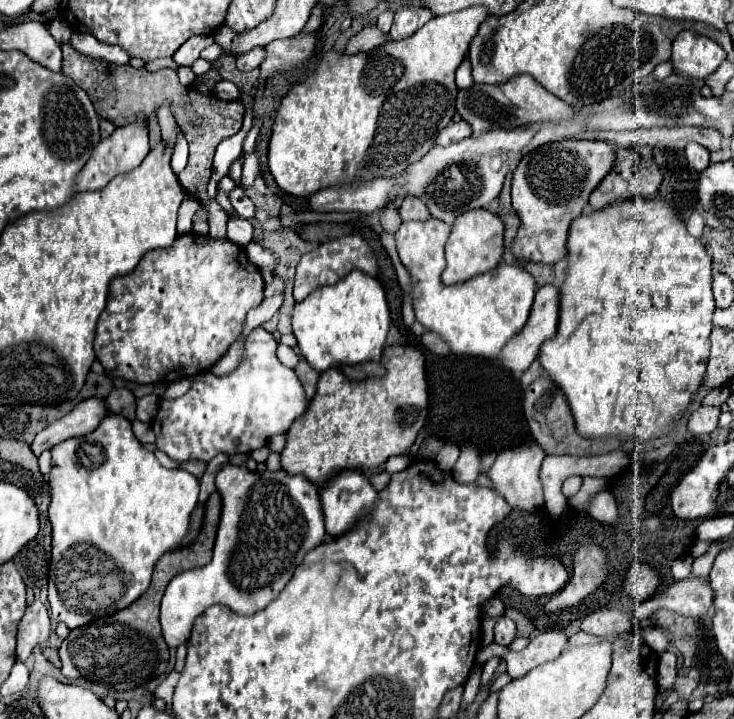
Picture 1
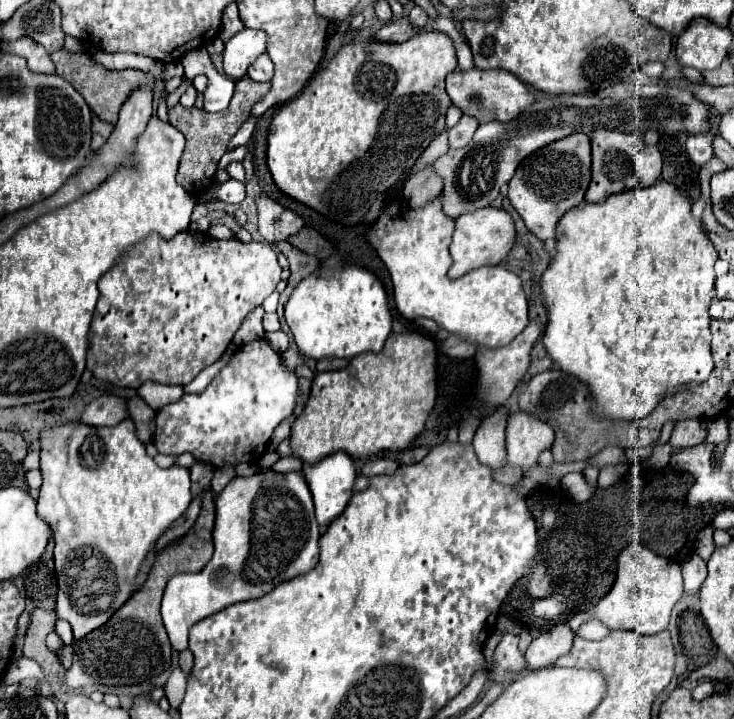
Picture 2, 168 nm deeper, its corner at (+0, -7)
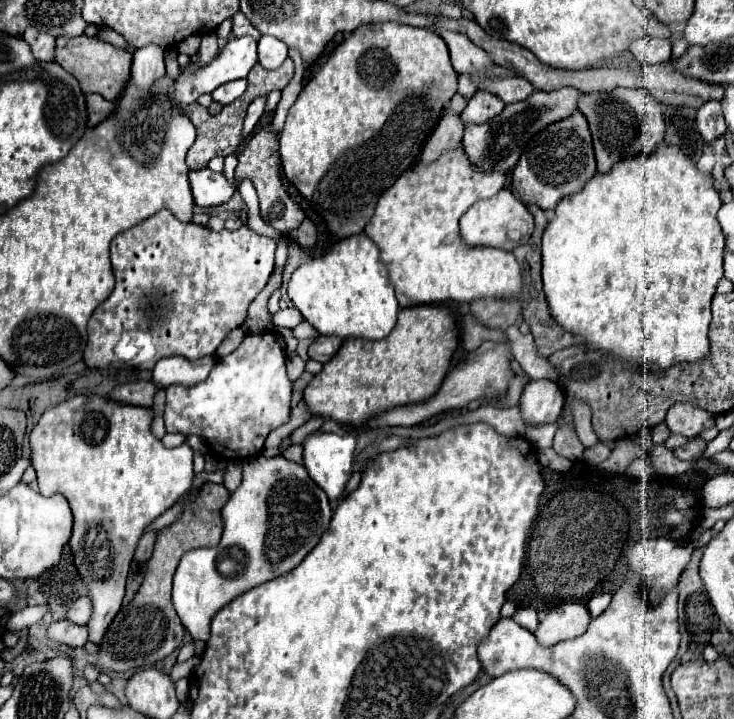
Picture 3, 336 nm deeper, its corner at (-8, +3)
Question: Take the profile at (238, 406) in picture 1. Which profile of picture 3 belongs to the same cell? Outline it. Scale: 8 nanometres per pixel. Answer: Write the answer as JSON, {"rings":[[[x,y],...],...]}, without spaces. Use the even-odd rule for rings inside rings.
{"rings":[[[275,332],[263,334],[249,334],[241,342],[241,346],[225,358],[219,358],[213,366],[207,380],[185,388],[185,386],[169,386],[167,388],[167,402],[165,402],[165,428],[167,432],[179,434],[197,434],[207,442],[207,448],[221,458],[235,460],[235,458],[249,458],[257,456],[263,450],[265,438],[271,430],[283,426],[289,420],[291,410],[291,388],[293,382],[287,376],[287,358],[277,340]]]}

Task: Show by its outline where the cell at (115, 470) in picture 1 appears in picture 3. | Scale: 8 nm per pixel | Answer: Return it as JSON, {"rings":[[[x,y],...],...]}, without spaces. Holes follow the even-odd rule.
{"rings":[[[75,396],[45,410],[29,434],[41,494],[63,494],[73,510],[69,546],[93,604],[87,628],[95,644],[121,608],[129,564],[145,528],[193,486],[193,450],[187,444],[167,450],[151,434],[151,420],[151,408]]]}

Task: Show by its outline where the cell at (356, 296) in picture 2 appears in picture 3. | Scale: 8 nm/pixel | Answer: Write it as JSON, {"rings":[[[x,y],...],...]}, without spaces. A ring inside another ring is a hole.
{"rings":[[[357,234],[337,242],[327,254],[313,258],[311,262],[301,264],[289,280],[289,298],[293,306],[303,314],[303,318],[321,334],[321,336],[339,336],[347,338],[365,338],[365,340],[383,340],[395,328],[399,302],[395,298],[393,284],[389,282],[389,272],[381,262],[379,248],[365,234]]]}

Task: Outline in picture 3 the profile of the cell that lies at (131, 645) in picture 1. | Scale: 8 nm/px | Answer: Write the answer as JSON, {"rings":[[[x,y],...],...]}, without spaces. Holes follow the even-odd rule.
{"rings":[[[205,482],[197,498],[191,504],[187,504],[181,518],[169,528],[165,528],[163,532],[159,532],[155,552],[147,562],[147,574],[143,578],[139,592],[129,602],[129,606],[123,608],[113,618],[103,640],[99,642],[99,654],[95,662],[99,670],[123,672],[123,670],[133,670],[133,668],[147,668],[147,666],[153,666],[155,662],[161,662],[175,648],[181,646],[185,630],[171,604],[171,580],[185,552],[201,548],[201,546],[215,548],[219,544],[219,538],[223,532],[221,508],[227,500],[229,500],[229,492],[223,484]]]}

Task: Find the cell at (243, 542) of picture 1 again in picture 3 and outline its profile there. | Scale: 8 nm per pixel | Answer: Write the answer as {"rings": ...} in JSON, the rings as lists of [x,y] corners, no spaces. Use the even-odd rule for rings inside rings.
{"rings":[[[257,455],[243,464],[241,486],[231,494],[227,504],[221,510],[223,518],[223,536],[215,548],[197,548],[189,550],[173,576],[173,606],[181,624],[191,634],[193,640],[209,638],[211,618],[229,604],[235,596],[259,586],[267,580],[287,574],[293,570],[319,542],[331,522],[331,506],[325,492],[309,478],[305,466],[291,462],[283,456],[265,458]]]}

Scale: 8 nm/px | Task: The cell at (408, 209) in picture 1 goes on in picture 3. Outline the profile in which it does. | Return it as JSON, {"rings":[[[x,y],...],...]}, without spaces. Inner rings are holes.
{"rings":[[[443,114],[441,122],[437,124],[433,136],[429,138],[429,144],[425,144],[425,150],[421,154],[421,164],[435,162],[443,152],[455,150],[459,146],[463,134],[463,124],[459,116]]]}

